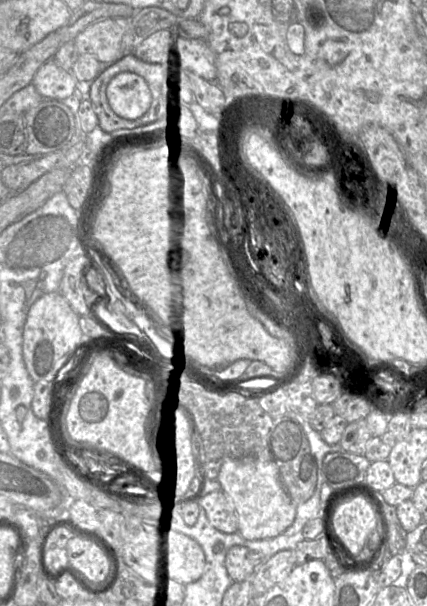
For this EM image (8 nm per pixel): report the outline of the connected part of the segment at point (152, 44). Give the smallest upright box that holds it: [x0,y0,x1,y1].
[132,30,175,64]

